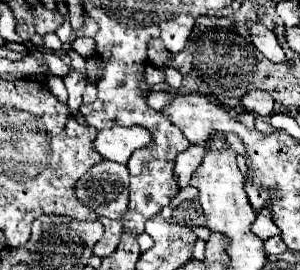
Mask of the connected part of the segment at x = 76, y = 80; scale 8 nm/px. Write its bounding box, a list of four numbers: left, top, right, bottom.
[63,68,87,114]

